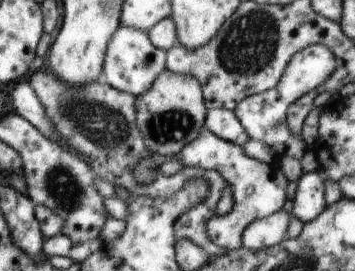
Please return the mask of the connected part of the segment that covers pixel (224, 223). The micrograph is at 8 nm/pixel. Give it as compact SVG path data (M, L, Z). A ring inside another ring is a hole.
M203 127L201 133L197 135L197 139L193 139L189 145L185 145L175 159L181 161L183 167L217 171L221 175L221 179L227 181L229 189L235 193L231 211L225 215L215 213L205 225L207 239L225 251L237 251L243 245L241 233L245 231L245 227L249 227L249 223L253 223L253 221L261 221L261 219L275 215L277 211L281 211L283 203L287 201L285 199L287 179L283 177L281 169L273 169L273 167L269 167L269 163L259 163L255 159L245 157L241 153L239 145L213 135L207 127Z

